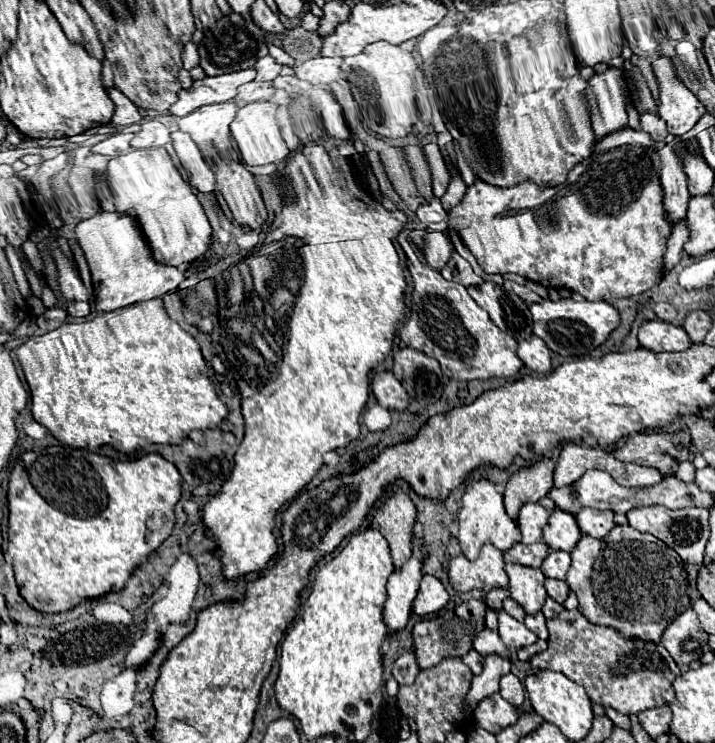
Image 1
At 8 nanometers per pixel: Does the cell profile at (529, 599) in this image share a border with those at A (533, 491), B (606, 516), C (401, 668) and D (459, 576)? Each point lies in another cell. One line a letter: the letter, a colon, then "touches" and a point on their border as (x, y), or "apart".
A: apart
B: apart
C: apart
D: touches (506, 575)

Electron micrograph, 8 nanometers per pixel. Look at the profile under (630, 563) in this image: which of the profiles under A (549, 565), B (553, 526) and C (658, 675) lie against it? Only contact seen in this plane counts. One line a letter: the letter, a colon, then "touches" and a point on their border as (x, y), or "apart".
A: touches (569, 567)
B: touches (576, 544)
C: touches (614, 629)

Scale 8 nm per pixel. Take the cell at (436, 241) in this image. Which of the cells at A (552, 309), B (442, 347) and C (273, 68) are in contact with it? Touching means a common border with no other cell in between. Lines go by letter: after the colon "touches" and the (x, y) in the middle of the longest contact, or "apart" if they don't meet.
A: apart
B: touches (433, 267)
C: apart

